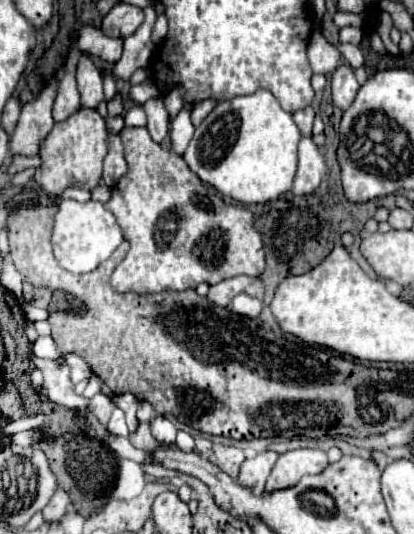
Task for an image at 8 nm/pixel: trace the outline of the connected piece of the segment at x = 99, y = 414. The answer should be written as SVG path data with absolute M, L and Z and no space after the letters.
M98 394L96 398L92 398L90 408L92 408L92 412L96 414L96 418L98 418L102 424L106 424L108 418L110 418L110 414L112 414L112 410L114 410L114 404L112 404L112 400L110 400L108 396Z

